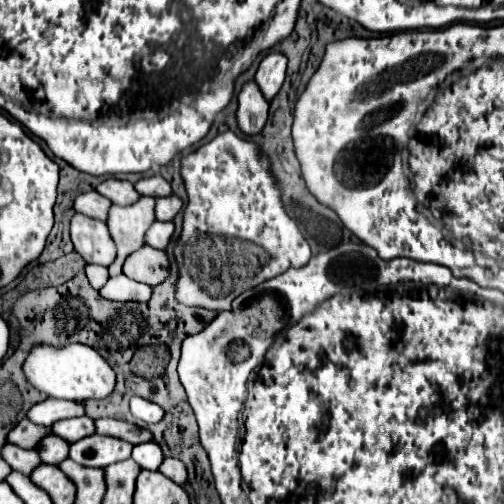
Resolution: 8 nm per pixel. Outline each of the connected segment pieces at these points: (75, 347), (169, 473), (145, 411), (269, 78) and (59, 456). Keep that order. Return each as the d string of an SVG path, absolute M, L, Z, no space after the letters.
M36 343L24 359L22 371L28 383L40 393L46 393L54 399L68 399L76 403L82 403L86 399L104 399L112 393L116 383L112 367L100 357L98 351L82 343L68 343L64 347Z
M164 459L158 471L162 475L166 475L168 479L172 479L174 483L178 483L178 485L182 485L186 481L186 467L178 459Z
M132 397L130 399L130 411L136 419L140 419L144 423L158 423L164 417L164 411L156 403L146 401L142 397Z
M270 51L258 71L256 71L256 83L260 83L260 91L264 91L264 97L270 101L282 87L284 83L284 73L286 73L286 63L288 59L280 51Z
M46 435L42 439L42 443L36 447L36 451L38 451L42 463L56 465L68 457L68 447L70 447L70 443L64 443L64 439L60 439L56 435Z

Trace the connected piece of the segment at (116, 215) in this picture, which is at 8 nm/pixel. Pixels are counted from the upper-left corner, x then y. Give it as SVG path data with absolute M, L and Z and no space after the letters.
M140 197L132 205L112 205L108 211L106 225L116 243L116 259L108 267L110 275L122 273L124 259L144 245L144 231L154 221L154 197Z

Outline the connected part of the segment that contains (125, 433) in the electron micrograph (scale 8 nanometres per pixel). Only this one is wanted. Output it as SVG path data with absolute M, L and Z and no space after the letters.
M96 419L96 433L98 435L110 435L110 437L116 437L116 439L122 439L122 441L128 441L132 445L138 445L138 443L146 443L152 439L150 431L146 429L140 429L128 421L118 421L118 419Z

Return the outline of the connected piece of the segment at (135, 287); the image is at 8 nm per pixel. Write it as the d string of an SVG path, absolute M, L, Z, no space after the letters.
M118 275L110 277L98 293L110 301L148 301L152 287L138 283L126 275Z

